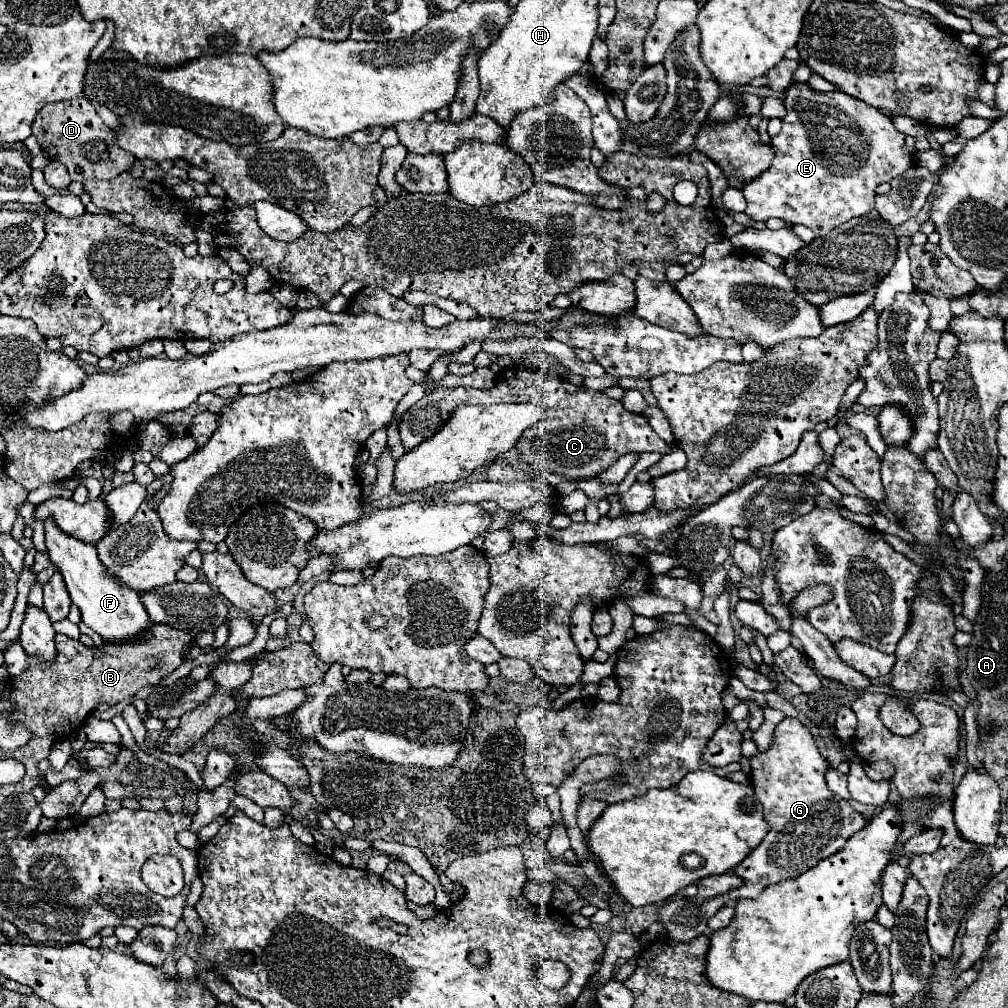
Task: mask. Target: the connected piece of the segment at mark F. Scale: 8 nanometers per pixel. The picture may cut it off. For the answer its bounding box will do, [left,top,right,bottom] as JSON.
[44,517,150,641]

